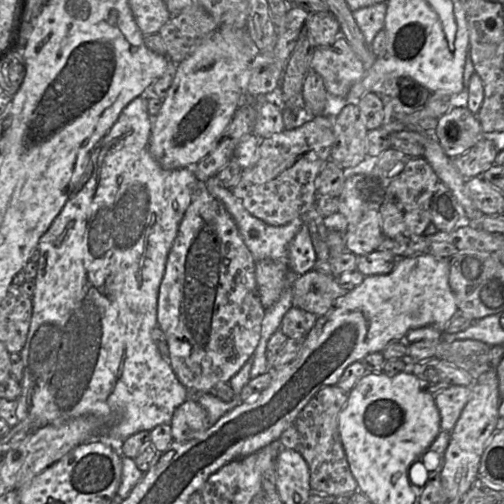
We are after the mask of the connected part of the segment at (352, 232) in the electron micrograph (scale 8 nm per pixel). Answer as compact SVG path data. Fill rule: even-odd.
M369 209L354 225L350 225L344 234L346 250L358 256L376 251L384 236L377 210Z

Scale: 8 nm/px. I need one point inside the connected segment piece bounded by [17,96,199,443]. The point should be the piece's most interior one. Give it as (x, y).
(89, 352)

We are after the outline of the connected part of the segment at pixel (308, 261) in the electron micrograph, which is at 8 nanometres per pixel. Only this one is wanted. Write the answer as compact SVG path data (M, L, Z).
M306 223L301 225L289 245L288 268L289 271L302 275L314 269L316 253Z

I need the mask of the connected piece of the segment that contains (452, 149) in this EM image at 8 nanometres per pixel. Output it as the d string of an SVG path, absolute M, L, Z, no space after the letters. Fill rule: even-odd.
M465 106L451 107L440 116L434 137L450 159L463 155L486 138L477 114Z

